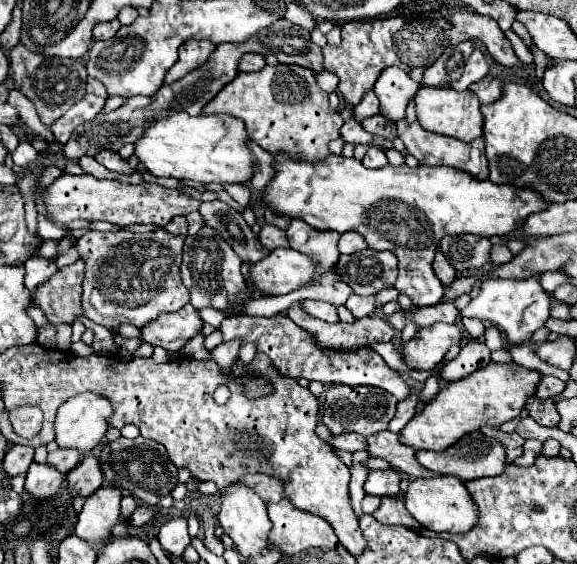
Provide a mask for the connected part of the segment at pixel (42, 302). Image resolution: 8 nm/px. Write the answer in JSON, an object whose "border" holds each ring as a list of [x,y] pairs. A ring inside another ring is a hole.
{"border":[[[75,262],[61,268],[45,284],[37,288],[35,302],[43,308],[51,324],[73,324],[81,306],[81,282],[85,276],[85,262]]]}

